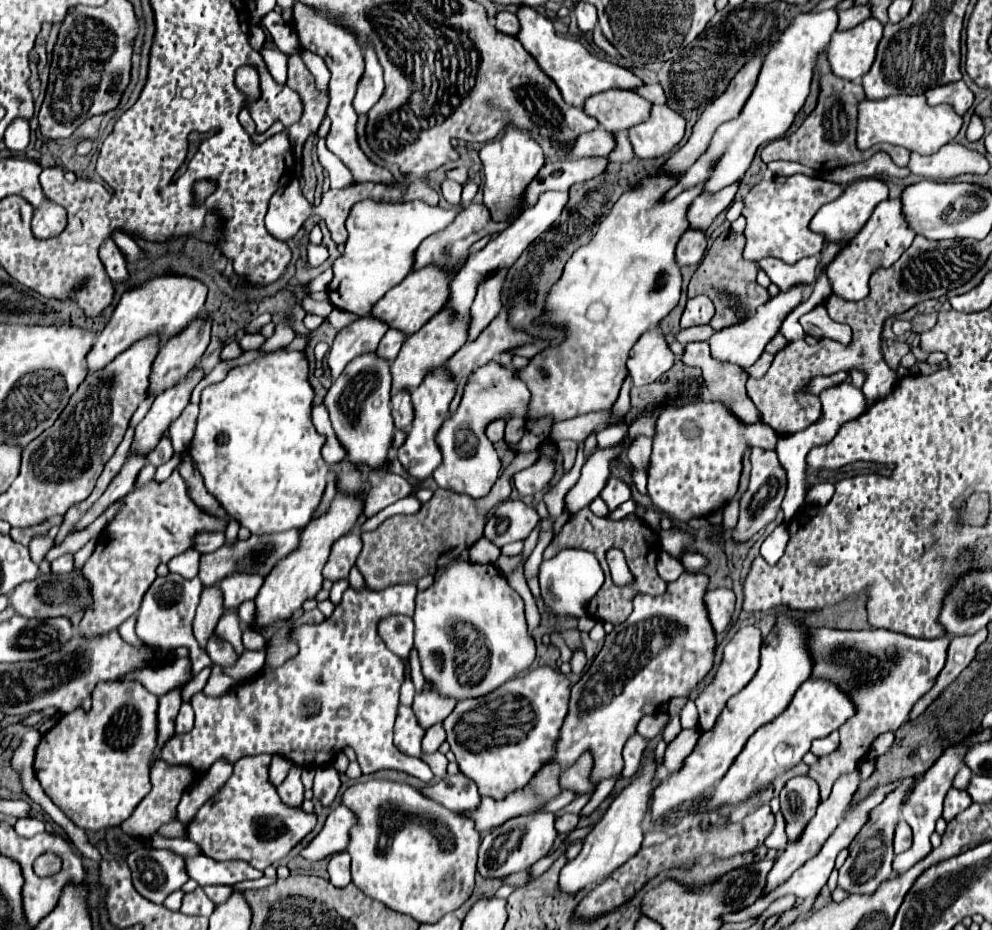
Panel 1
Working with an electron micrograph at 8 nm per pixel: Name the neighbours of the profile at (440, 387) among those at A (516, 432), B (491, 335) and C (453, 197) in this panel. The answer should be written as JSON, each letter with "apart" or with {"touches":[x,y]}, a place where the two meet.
{"A":"apart","B":{"touches":[449,373]},"C":"apart"}

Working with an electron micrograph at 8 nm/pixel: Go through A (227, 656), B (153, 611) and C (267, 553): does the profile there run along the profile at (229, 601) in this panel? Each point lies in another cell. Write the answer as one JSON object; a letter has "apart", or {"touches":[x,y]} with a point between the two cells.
{"A":"apart","B":"apart","C":{"touches":[241,572]}}

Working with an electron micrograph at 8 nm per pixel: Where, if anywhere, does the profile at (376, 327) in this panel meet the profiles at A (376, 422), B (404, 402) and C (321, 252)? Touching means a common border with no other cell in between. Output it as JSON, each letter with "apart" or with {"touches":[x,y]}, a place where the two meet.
{"A":{"touches":[351,361]},"B":"apart","C":"apart"}

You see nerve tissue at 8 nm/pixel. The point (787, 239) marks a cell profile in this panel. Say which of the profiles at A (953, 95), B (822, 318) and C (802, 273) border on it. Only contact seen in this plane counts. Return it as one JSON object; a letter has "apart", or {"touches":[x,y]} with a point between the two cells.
{"A":"apart","B":"apart","C":{"touches":[786,261]}}

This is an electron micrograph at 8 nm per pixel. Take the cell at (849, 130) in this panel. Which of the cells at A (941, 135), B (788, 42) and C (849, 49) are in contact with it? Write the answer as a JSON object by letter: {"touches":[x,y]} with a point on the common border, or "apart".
{"A":{"touches":[877,143]},"B":{"touches":[775,139]},"C":{"touches":[835,73]}}

